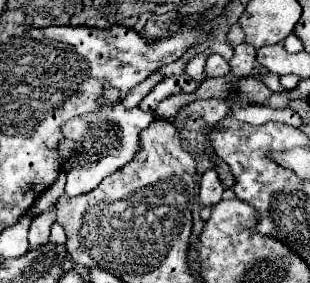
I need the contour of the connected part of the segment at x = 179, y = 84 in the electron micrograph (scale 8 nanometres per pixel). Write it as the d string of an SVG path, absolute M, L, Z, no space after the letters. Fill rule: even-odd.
M170 74L164 80L160 80L146 97L140 102L139 108L145 112L155 114L158 104L168 96L168 94L178 94L178 92L194 92L198 88L198 82L190 78L188 74Z

